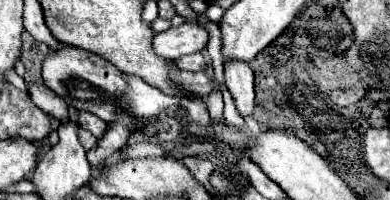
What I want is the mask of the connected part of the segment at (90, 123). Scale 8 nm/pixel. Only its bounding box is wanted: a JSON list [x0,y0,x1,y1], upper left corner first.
[77,112,107,138]

